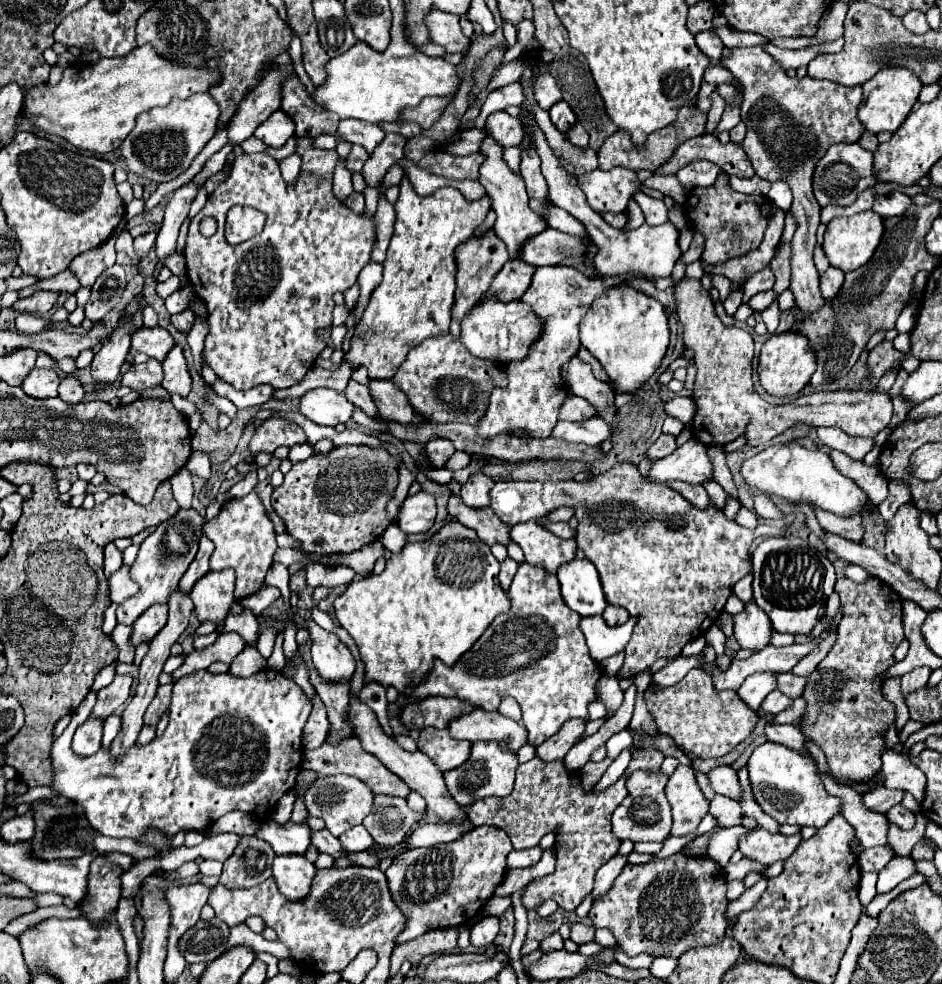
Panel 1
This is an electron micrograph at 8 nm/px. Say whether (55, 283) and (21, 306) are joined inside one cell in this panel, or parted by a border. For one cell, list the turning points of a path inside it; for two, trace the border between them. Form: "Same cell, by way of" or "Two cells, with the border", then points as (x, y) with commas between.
Two cells, with the border (20, 298), (32, 296), (35, 292), (38, 291), (57, 291), (60, 293)

